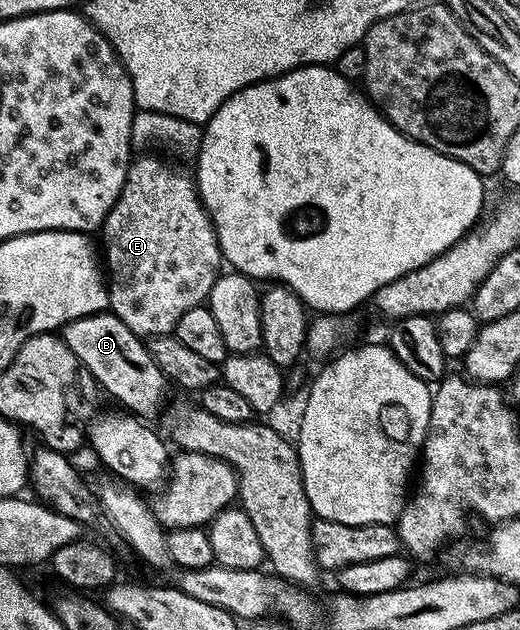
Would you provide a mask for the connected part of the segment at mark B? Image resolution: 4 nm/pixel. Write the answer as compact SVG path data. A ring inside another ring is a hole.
M113 312L92 313L89 317L70 321L64 326L63 336L82 370L88 376L90 373L121 404L118 406L142 419L153 419L149 417L160 411L167 388L163 371L159 371L155 359L149 354L148 344L136 337Z

